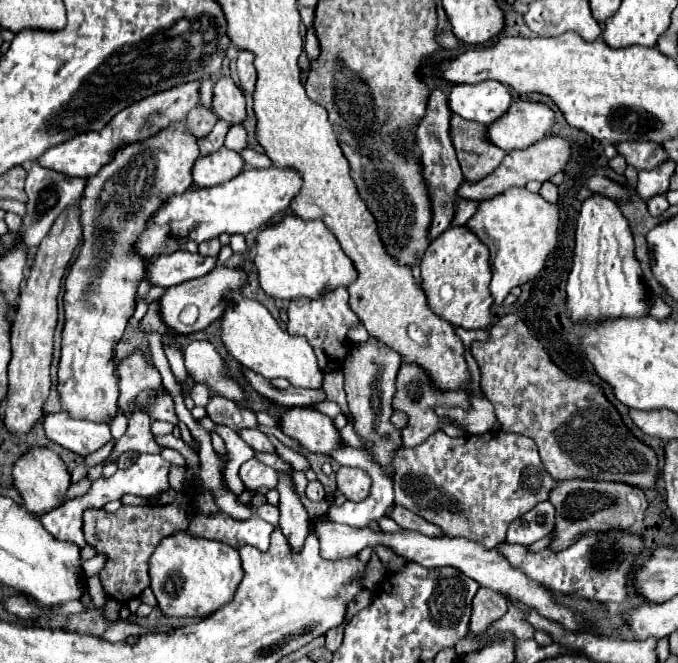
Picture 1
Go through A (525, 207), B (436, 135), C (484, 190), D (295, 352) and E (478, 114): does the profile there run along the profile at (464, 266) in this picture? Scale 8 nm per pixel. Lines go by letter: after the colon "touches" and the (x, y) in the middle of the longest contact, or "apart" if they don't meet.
A: touches (488, 258)
B: touches (441, 233)
C: apart
D: apart
E: apart

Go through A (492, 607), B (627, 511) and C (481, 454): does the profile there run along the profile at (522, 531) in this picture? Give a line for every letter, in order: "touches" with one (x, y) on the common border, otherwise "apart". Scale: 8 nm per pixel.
A: apart
B: touches (555, 514)
C: touches (522, 515)

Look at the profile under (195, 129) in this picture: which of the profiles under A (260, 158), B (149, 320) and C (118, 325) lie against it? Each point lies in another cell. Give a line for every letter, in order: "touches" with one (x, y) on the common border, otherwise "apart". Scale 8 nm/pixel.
A: apart
B: apart
C: touches (189, 132)

